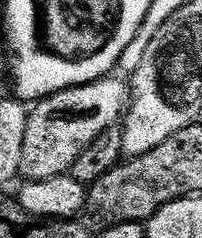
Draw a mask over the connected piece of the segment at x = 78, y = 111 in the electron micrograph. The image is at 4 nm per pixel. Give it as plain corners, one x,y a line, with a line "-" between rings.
113,77
96,78
78,86
56,90
32,103
33,108
31,106
26,116
22,152
19,155
18,171
22,179
35,182
66,173
71,168
71,164
75,164
75,156
79,156
79,152
83,152
87,144
95,141
104,130
110,129
124,115
129,101
129,87
122,79
120,82

